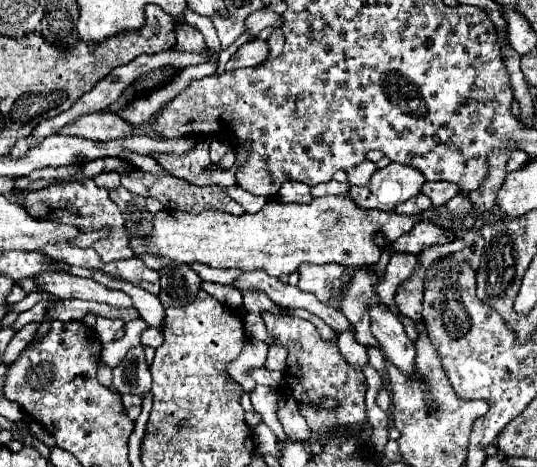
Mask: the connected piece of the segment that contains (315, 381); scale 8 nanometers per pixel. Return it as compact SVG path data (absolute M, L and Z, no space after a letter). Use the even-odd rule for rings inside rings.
M262 314L266 322L266 330L274 336L274 344L286 346L288 348L288 358L286 358L286 370L296 368L298 372L284 372L278 392L284 396L290 396L298 412L306 418L312 434L316 438L324 438L330 432L336 432L340 428L350 428L350 426L364 426L366 418L366 406L364 406L364 396L366 396L366 378L360 368L352 368L340 354L338 346L334 342L324 342L320 334L316 334L316 326L308 320L302 318L292 318L292 316L272 316L272 314ZM332 398L338 402L336 408L322 408L318 402Z

